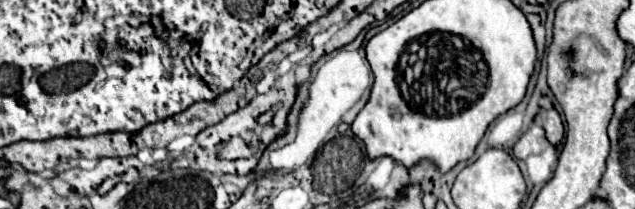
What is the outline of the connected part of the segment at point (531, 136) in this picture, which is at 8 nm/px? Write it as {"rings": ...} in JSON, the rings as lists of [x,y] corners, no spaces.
{"rings":[[[532,125],[522,137],[520,141],[514,145],[514,157],[516,159],[526,159],[528,155],[538,155],[542,153],[550,143],[546,141],[544,129],[540,125]]]}

